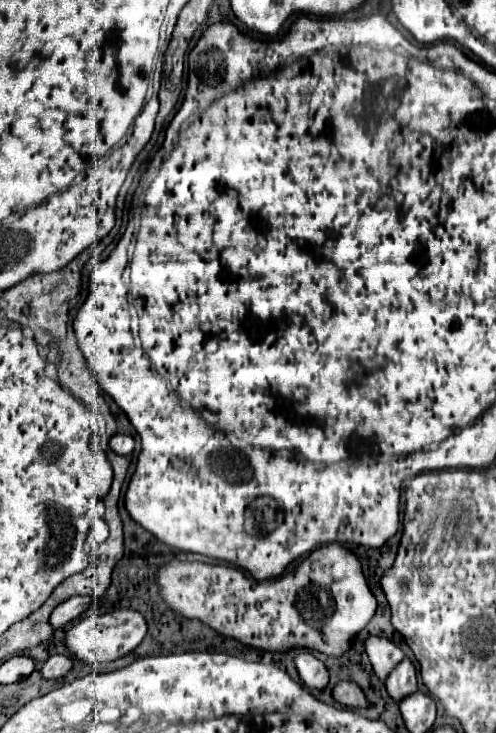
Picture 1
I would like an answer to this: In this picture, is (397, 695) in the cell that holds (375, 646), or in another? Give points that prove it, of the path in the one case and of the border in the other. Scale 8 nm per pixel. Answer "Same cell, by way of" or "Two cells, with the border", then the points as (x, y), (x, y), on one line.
Two cells, with the border (384, 683), (386, 682), (386, 679), (391, 675), (391, 672), (395, 670), (395, 668), (404, 660), (405, 656)

